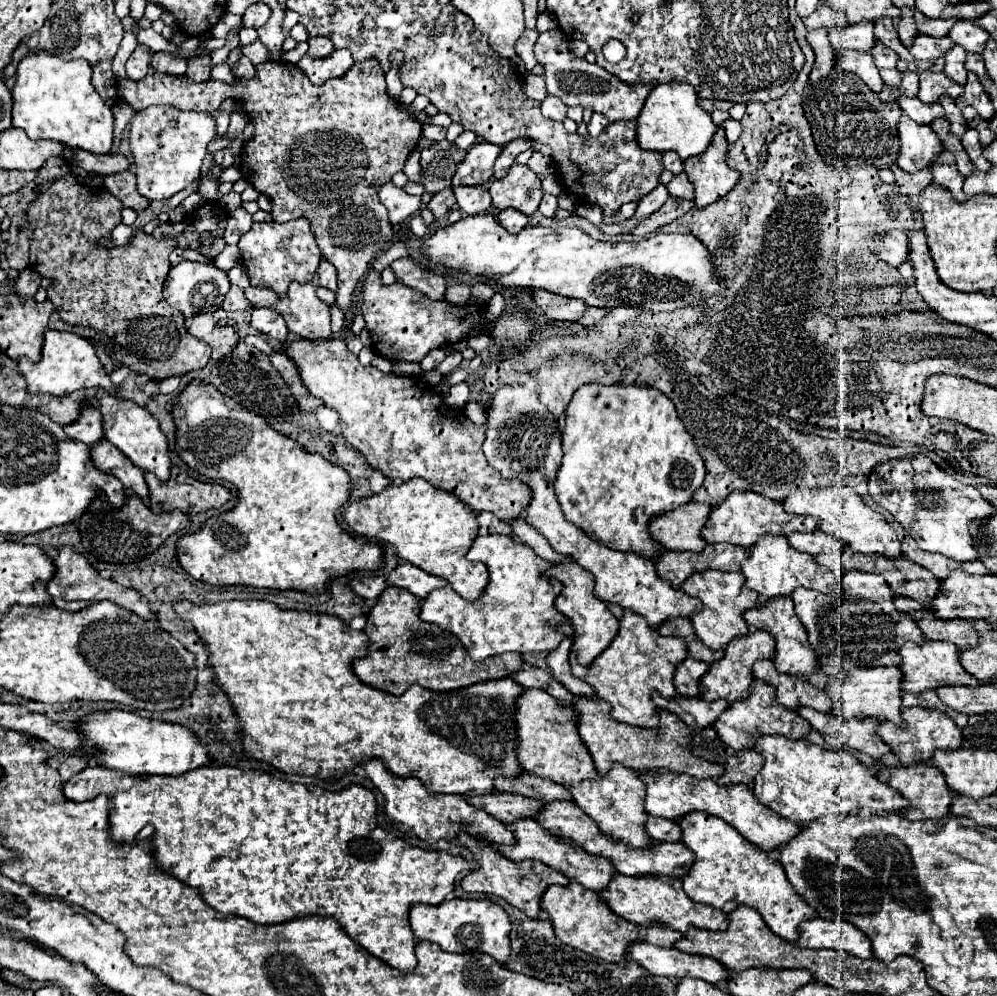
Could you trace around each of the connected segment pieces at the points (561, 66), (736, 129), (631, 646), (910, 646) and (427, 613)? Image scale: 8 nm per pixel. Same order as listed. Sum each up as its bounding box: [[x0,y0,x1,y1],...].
[[535,28,655,122],[719,120,741,144],[571,610,687,728],[899,640,979,692],[419,534,565,660]]

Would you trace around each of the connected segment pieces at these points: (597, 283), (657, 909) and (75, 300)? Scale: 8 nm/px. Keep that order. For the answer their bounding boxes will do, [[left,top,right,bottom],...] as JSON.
[[423,214,725,312],[597,874,727,932],[27,174,211,380]]

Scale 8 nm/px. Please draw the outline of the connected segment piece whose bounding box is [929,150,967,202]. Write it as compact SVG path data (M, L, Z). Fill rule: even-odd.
M943 150L937 154L935 162L929 166L931 172L933 172L933 182L939 184L939 186L945 186L953 196L955 200L963 202L967 200L967 196L963 194L961 190L961 184L963 184L963 176L959 174L957 166L955 166L955 158L951 152Z

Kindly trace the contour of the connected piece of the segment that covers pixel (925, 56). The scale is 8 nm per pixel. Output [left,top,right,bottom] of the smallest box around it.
[909,36,953,60]

